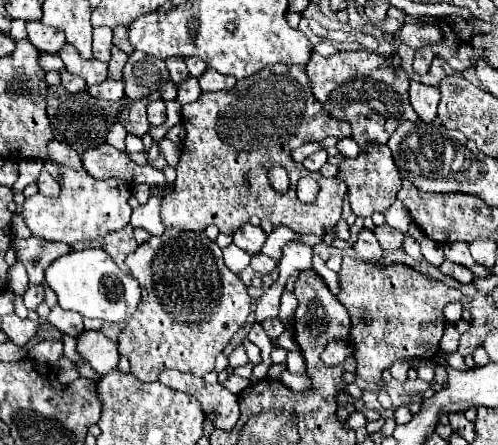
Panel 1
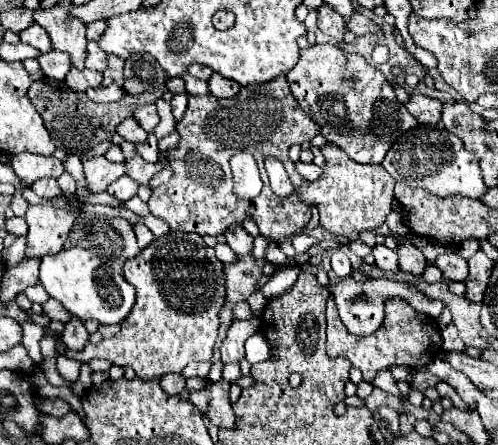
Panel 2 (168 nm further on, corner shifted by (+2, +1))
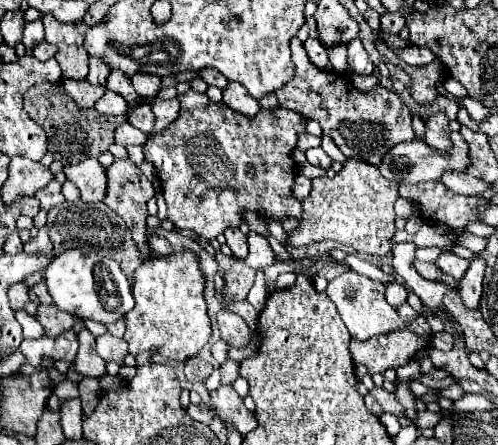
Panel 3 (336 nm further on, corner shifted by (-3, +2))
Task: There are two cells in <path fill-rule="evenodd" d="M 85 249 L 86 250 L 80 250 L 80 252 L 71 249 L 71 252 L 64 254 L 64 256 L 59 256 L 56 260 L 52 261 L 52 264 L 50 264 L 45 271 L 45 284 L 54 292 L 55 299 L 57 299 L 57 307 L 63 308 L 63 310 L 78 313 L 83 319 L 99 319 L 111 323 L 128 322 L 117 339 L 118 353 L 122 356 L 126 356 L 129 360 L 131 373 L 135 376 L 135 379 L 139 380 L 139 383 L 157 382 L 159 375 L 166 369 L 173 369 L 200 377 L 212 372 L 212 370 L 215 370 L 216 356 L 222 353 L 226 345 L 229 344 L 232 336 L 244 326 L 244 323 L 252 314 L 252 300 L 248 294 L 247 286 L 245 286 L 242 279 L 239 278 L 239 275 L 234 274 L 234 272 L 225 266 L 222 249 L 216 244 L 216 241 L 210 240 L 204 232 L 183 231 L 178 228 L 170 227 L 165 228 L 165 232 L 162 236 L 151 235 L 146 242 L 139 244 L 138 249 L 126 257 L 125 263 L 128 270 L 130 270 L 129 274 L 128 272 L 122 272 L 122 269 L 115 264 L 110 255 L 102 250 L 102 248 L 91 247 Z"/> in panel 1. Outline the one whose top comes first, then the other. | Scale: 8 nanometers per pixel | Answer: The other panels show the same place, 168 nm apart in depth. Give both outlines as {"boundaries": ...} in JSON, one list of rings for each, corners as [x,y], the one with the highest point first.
{"boundaries":[[[[165,228],[165,232],[162,236],[151,235],[146,242],[139,244],[138,249],[126,257],[125,263],[128,270],[130,270],[129,274],[131,274],[135,280],[138,280],[141,288],[141,301],[136,311],[134,311],[134,314],[127,320],[128,323],[117,339],[117,344],[118,353],[122,356],[126,356],[129,360],[131,373],[135,376],[135,379],[138,379],[139,383],[157,382],[159,375],[166,369],[173,369],[200,377],[215,370],[216,356],[222,353],[226,345],[229,344],[232,336],[244,326],[244,323],[252,314],[252,300],[248,294],[247,286],[245,286],[242,279],[239,278],[239,275],[234,274],[234,272],[225,266],[222,249],[216,244],[216,241],[210,240],[204,232],[198,233],[183,231],[178,228]]],[[[91,247],[85,249],[80,250],[80,252],[71,249],[71,252],[64,254],[64,256],[59,256],[46,268],[45,284],[54,292],[55,299],[57,299],[57,307],[78,313],[83,319],[99,319],[111,323],[126,322],[140,305],[141,288],[138,280],[135,280],[128,272],[122,272],[122,269],[115,264],[110,255],[102,248]]]]}

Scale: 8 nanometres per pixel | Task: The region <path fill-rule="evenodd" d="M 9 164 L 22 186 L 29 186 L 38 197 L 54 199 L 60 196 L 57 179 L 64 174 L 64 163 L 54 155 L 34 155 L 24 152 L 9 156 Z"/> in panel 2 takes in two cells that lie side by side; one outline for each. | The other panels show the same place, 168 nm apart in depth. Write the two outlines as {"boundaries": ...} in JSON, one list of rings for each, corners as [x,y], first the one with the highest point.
{"boundaries":[[[[24,152],[9,156],[8,161],[24,187],[31,186],[37,179],[59,179],[65,171],[64,163],[54,155],[44,157],[44,155]]],[[[56,178],[37,179],[29,188],[34,191],[38,197],[43,197],[44,199],[54,199],[61,194],[61,189]]]]}

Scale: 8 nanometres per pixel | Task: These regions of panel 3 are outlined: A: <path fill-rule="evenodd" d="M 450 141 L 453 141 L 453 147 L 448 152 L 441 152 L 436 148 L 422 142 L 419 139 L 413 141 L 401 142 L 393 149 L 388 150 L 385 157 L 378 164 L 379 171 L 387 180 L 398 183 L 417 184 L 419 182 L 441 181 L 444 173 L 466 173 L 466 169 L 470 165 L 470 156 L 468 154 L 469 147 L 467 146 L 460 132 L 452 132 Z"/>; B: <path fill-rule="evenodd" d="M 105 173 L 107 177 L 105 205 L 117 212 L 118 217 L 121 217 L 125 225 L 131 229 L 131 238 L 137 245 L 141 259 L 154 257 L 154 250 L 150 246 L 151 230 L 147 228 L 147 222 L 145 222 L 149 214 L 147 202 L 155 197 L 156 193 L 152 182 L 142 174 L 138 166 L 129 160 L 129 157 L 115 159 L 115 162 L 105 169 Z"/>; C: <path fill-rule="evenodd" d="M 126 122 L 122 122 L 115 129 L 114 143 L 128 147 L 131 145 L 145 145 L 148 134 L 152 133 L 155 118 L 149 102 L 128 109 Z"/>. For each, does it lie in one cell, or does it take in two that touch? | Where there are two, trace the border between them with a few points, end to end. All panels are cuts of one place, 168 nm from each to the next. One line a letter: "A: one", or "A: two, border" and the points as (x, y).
A: one
B: one
C: two, border (126, 122), (128, 121), (147, 135)

